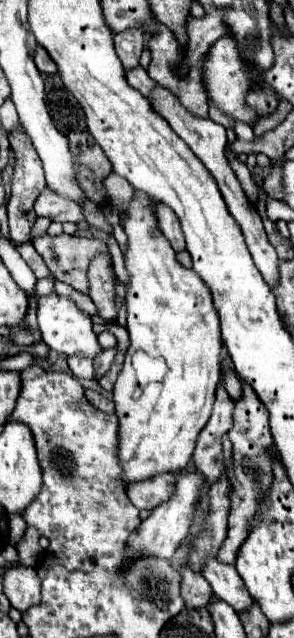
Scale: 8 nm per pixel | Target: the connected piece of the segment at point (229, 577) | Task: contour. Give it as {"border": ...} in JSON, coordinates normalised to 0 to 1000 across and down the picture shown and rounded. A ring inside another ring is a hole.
{"border":[[[718,871],[697,881],[690,903],[718,915],[731,934],[765,940],[779,950],[793,950],[806,956],[806,962],[827,962],[827,956],[854,953],[861,937],[840,928],[820,903],[806,900],[793,884],[752,884],[731,871]]]}

